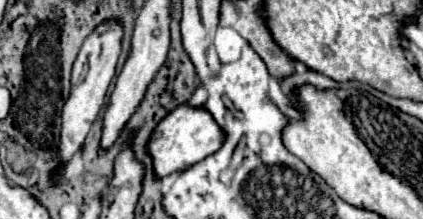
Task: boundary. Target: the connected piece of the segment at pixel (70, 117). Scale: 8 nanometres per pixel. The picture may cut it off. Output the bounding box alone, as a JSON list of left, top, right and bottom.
[50,22,122,186]

